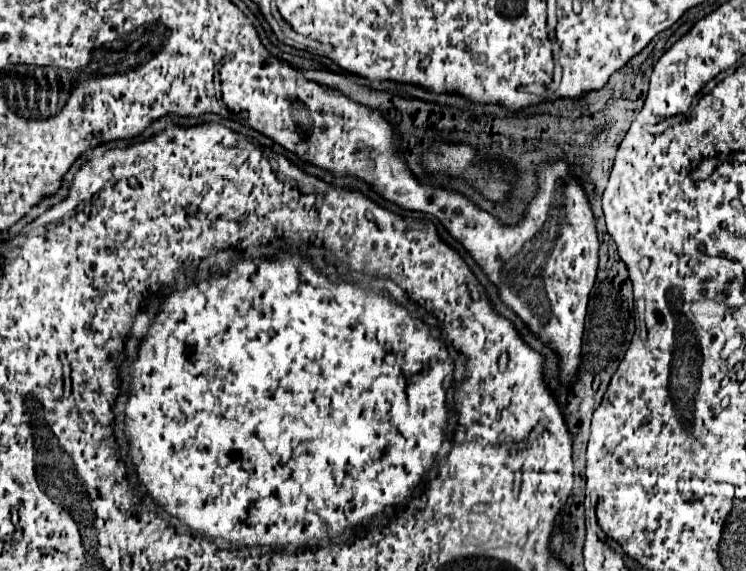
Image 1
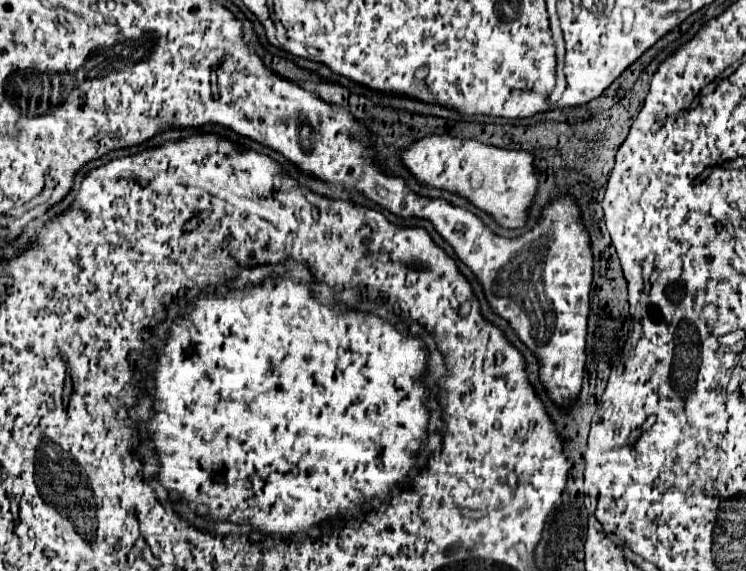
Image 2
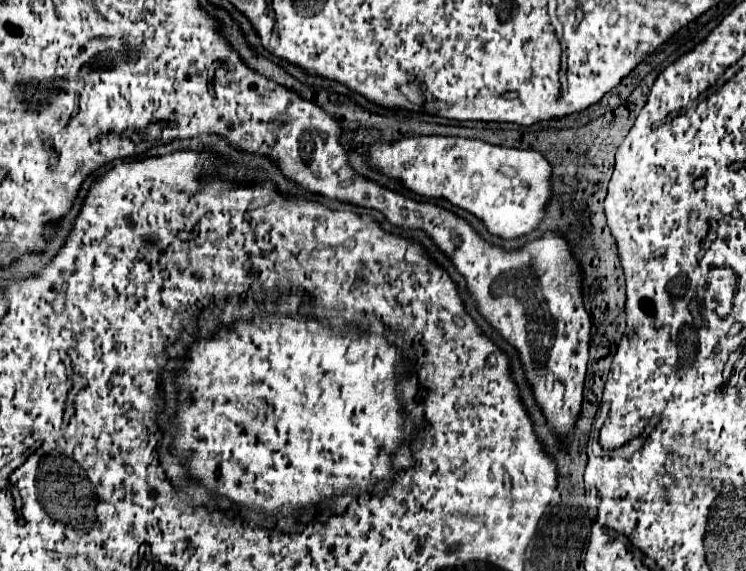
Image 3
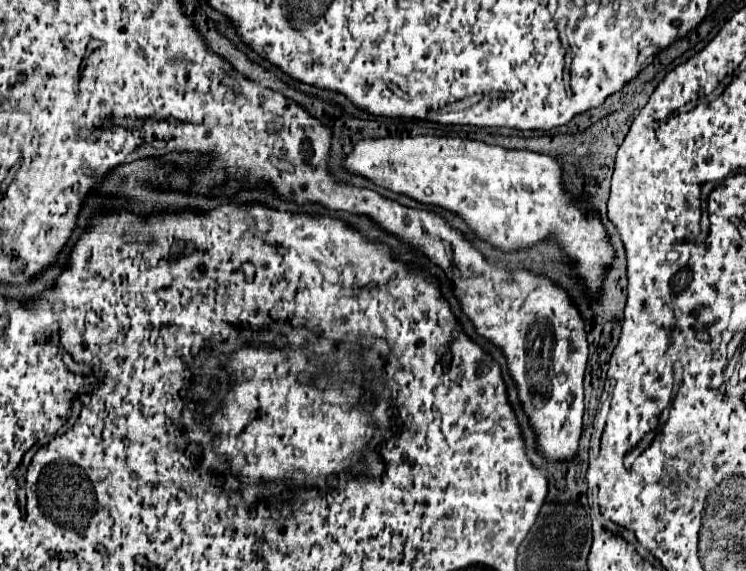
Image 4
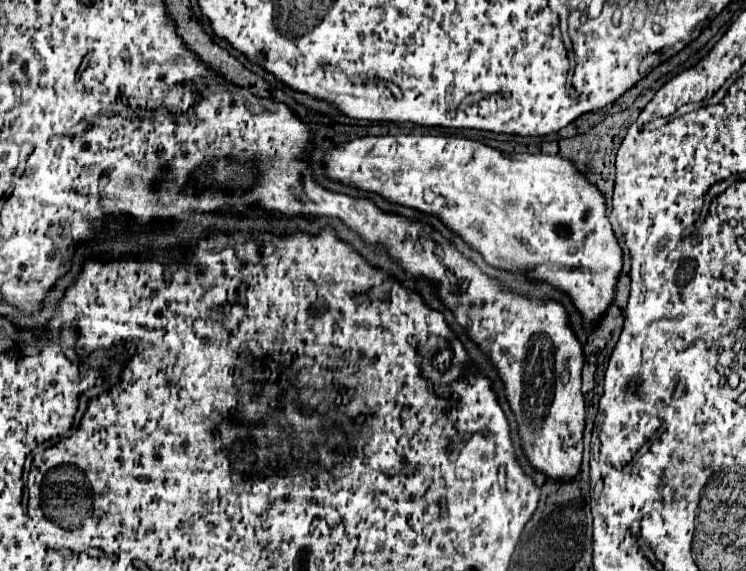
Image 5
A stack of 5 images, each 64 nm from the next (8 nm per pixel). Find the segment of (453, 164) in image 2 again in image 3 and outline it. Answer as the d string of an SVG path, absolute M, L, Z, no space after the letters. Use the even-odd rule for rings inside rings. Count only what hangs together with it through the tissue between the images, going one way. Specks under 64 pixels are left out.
M416 136L394 144L374 144L370 160L390 178L402 180L408 190L428 198L448 198L472 212L500 238L516 238L534 230L550 198L552 168L536 150L492 146L470 138Z

